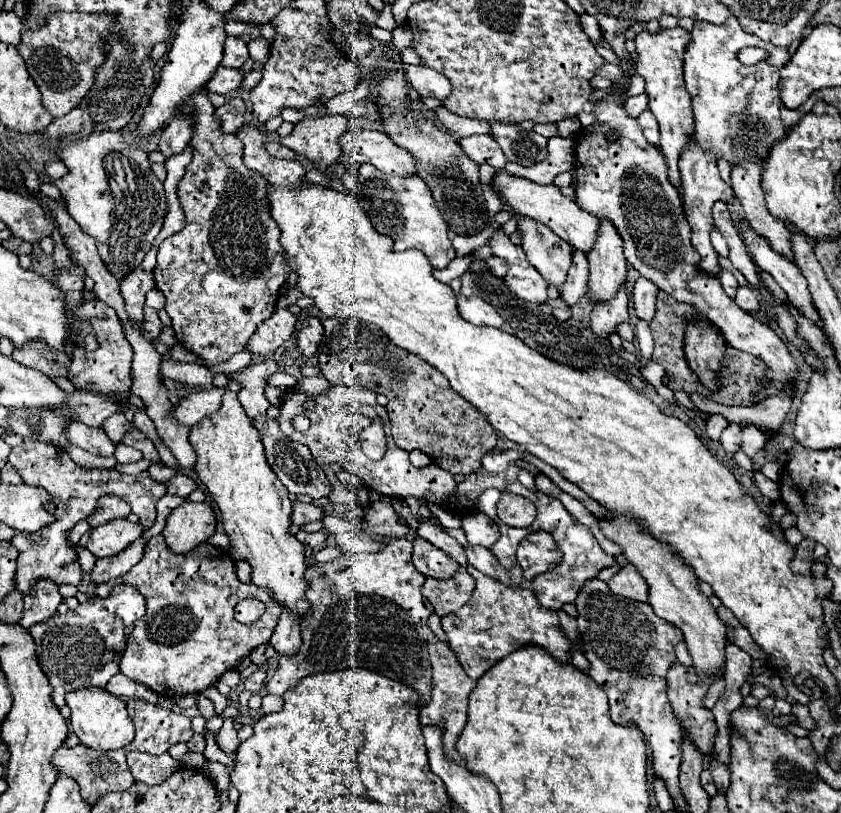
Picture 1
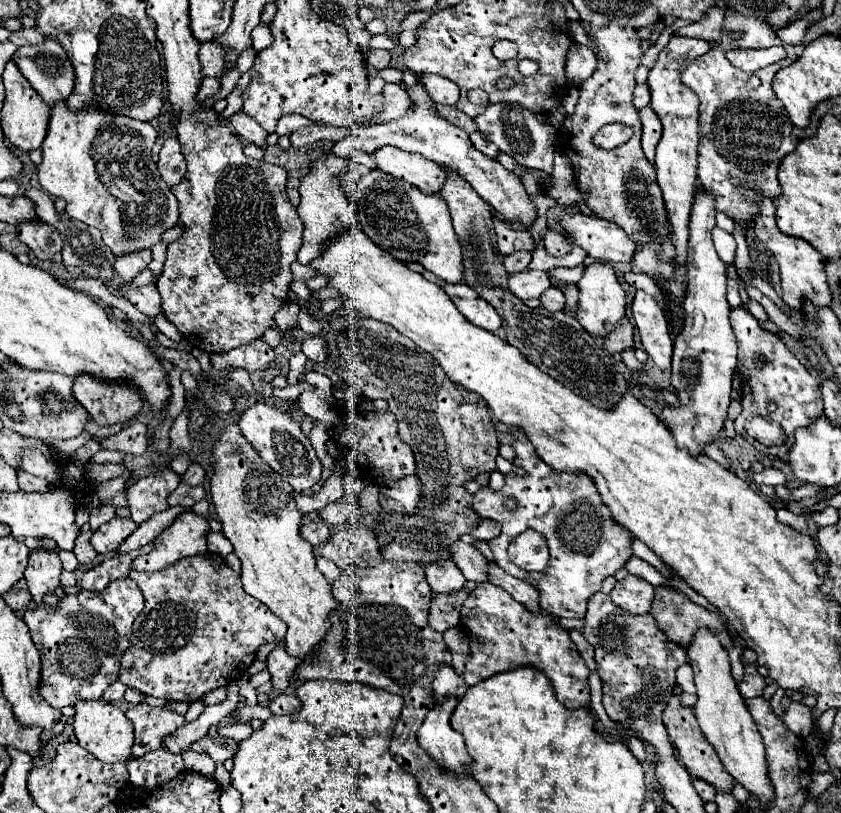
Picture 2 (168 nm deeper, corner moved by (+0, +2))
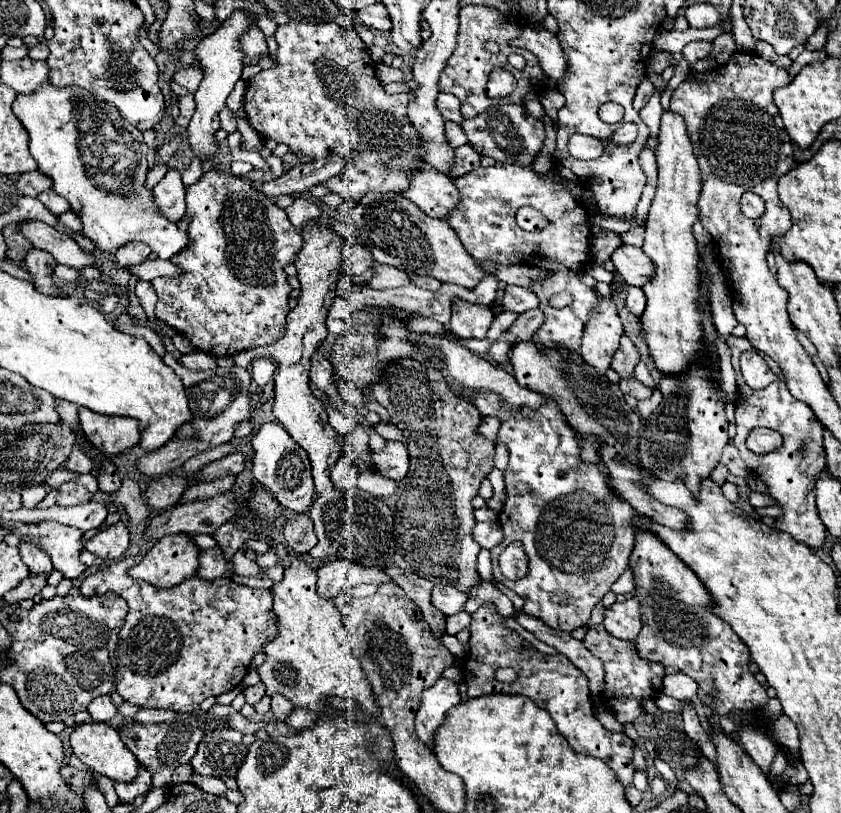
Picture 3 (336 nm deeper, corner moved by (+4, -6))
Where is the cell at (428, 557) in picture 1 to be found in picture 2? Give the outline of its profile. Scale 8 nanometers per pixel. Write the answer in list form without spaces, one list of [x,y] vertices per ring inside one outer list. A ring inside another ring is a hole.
[[[446,560],[446,562],[436,562],[426,566],[426,582],[430,584],[432,592],[454,594],[464,588],[466,578],[452,560]]]

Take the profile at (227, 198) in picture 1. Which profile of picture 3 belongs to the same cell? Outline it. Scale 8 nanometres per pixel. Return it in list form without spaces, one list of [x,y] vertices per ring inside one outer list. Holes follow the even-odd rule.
[[[216,164],[212,170],[204,172],[198,182],[186,188],[186,214],[180,220],[188,222],[190,242],[170,260],[182,268],[180,276],[152,280],[158,296],[156,318],[188,338],[196,350],[208,352],[214,358],[234,356],[242,350],[272,344],[282,338],[286,314],[290,312],[288,294],[292,290],[284,266],[294,262],[302,248],[302,236],[290,224],[286,212],[274,200],[268,200],[268,196],[260,196],[254,182],[226,174],[220,170],[220,164]]]

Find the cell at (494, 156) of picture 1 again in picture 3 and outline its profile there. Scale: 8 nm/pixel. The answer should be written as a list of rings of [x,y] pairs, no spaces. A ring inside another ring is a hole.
[[[458,146],[456,148],[456,168],[454,168],[454,176],[464,176],[466,172],[472,172],[480,166],[480,154],[470,146]]]

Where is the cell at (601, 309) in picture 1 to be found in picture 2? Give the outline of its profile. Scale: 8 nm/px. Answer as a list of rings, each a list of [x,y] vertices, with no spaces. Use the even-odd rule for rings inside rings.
[[[628,318],[620,320],[620,324],[616,324],[616,332],[612,332],[612,336],[604,338],[604,348],[610,354],[620,354],[620,352],[632,348],[634,346],[634,342],[632,342],[632,330],[634,330],[634,326],[630,324]]]

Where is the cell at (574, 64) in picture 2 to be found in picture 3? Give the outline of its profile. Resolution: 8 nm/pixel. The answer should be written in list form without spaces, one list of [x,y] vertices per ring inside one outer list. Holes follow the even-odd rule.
[[[526,24],[522,30],[522,36],[514,40],[516,46],[524,46],[530,52],[536,52],[540,66],[544,72],[548,72],[550,78],[556,82],[562,82],[566,72],[568,72],[568,58],[564,56],[562,44],[558,44],[556,34],[544,30],[544,28],[534,28],[532,24]]]

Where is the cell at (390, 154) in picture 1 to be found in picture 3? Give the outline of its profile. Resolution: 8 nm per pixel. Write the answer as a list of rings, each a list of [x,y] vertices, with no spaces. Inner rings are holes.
[[[434,168],[410,172],[410,186],[404,196],[432,218],[446,218],[446,214],[458,204],[458,192],[452,178]]]

